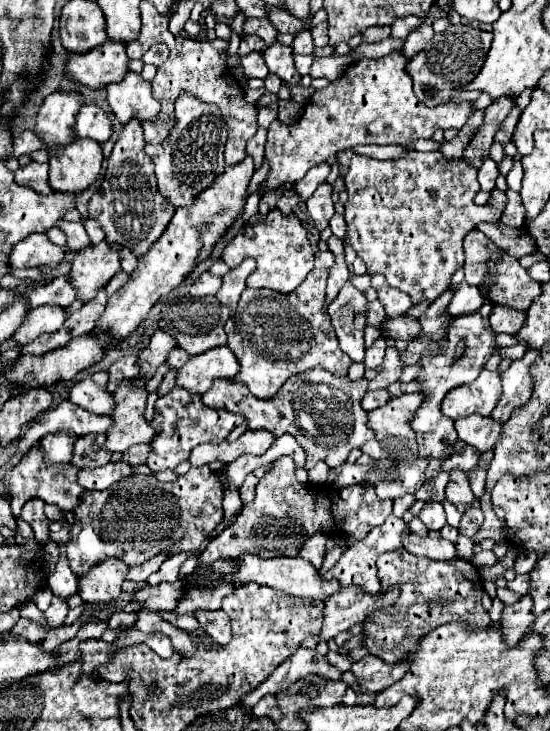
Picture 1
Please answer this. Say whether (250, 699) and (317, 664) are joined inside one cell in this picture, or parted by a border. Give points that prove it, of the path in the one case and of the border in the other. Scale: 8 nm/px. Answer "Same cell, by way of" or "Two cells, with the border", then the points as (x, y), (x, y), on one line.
Same cell, by way of (270, 685)

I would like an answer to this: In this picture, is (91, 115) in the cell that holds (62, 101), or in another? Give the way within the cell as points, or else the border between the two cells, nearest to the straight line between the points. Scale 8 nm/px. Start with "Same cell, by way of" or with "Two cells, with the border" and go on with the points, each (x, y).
Two cells, with the border (77, 137), (74, 132), (75, 119), (78, 115), (78, 112), (80, 111), (80, 108), (85, 103)

